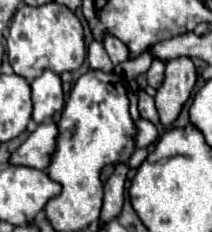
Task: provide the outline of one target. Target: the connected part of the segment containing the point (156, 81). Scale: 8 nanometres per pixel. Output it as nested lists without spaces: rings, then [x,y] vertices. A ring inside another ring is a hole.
[[[154,60],[154,64],[150,66],[150,70],[146,72],[148,74],[148,84],[152,88],[158,88],[164,80],[164,62],[162,60]]]

